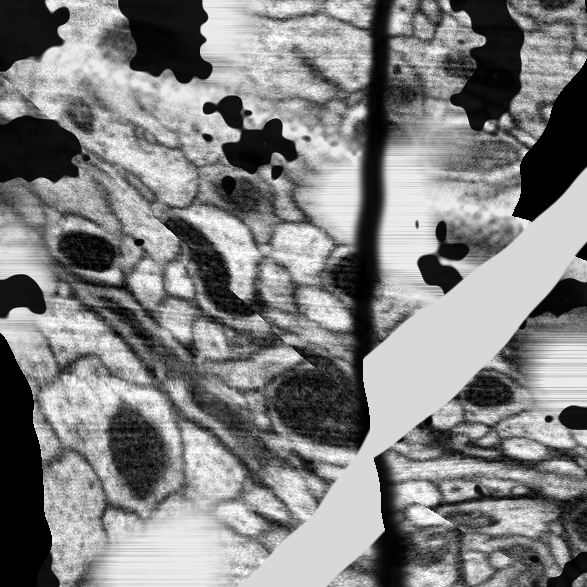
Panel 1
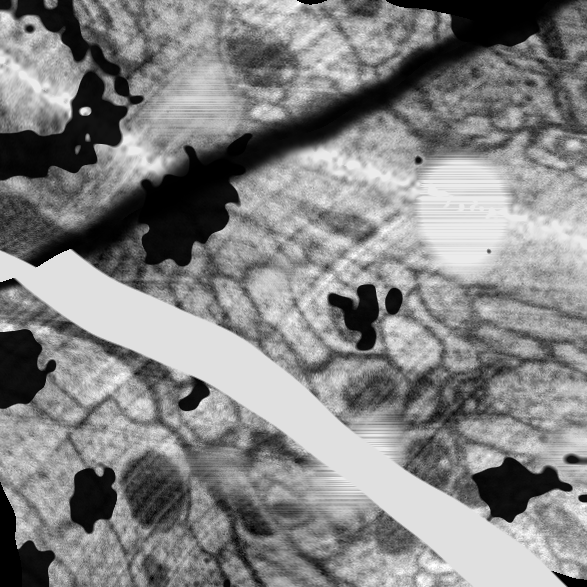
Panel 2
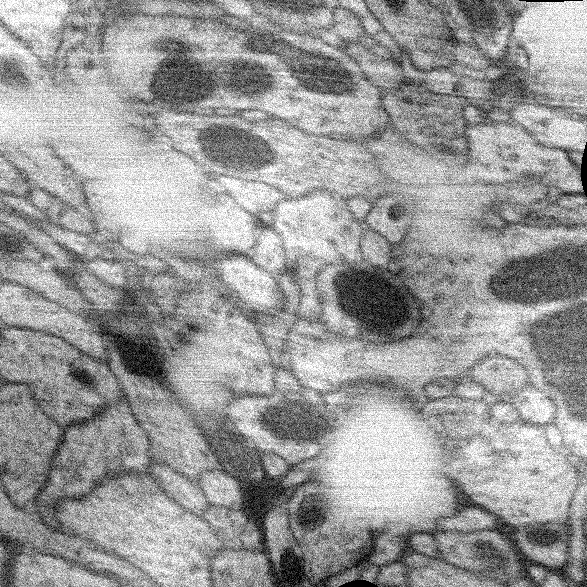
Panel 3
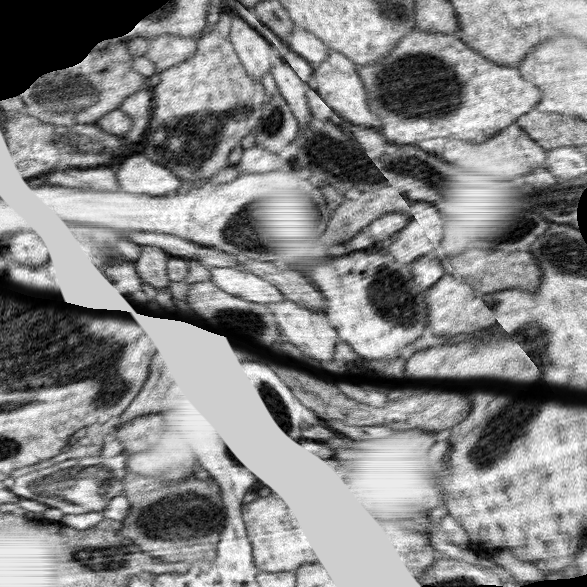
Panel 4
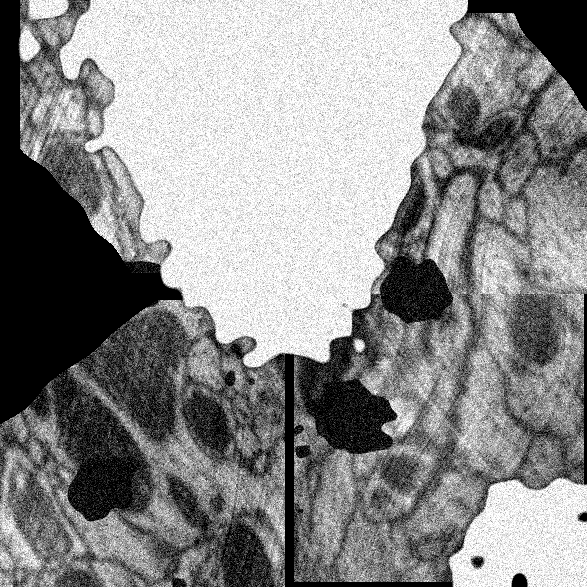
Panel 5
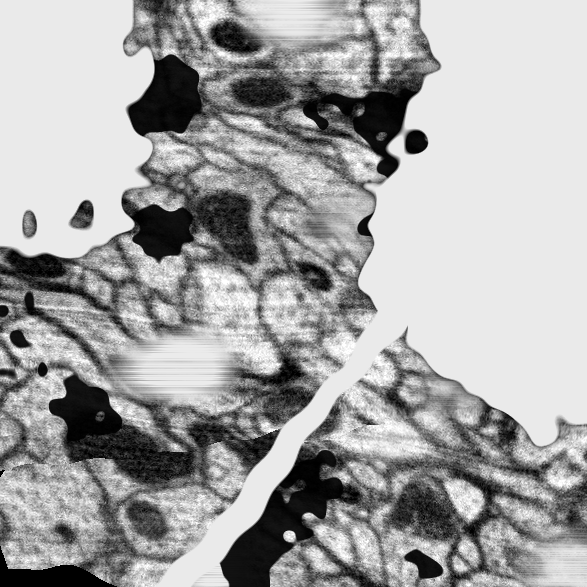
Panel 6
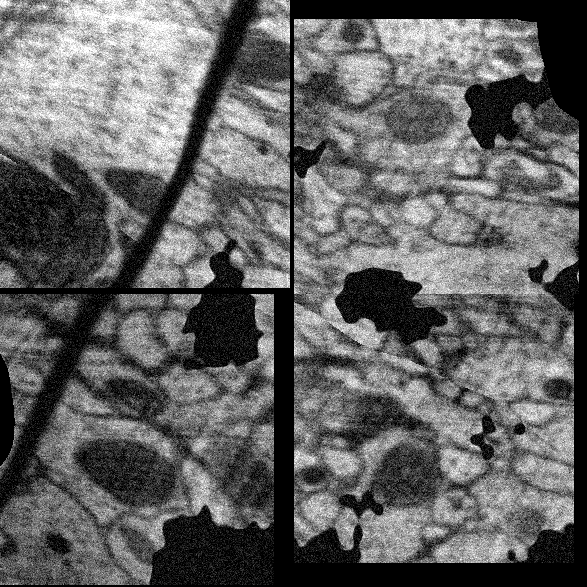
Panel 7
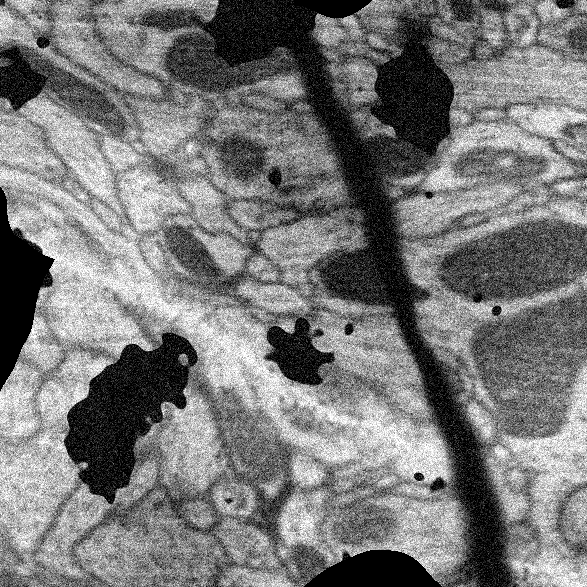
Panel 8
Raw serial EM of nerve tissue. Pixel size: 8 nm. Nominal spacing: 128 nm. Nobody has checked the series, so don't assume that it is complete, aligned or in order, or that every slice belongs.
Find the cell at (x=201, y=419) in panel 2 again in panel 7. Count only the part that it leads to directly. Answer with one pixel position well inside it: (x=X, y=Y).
(x=186, y=384)

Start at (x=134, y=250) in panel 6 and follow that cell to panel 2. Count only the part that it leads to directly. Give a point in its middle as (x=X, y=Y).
(x=229, y=240)

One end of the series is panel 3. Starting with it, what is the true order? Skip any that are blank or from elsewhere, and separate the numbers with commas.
3, 8, 5, 1, 4, 6, 7, 2

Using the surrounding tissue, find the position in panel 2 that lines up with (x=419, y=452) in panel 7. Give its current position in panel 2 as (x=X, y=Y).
(x=428, y=451)

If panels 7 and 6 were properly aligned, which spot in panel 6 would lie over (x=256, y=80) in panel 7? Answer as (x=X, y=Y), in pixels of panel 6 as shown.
(x=259, y=110)

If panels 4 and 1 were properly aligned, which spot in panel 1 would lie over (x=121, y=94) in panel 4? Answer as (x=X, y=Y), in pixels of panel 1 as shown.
(x=488, y=584)

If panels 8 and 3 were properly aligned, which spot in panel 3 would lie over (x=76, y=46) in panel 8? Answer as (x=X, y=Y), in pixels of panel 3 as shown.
(x=74, y=75)

